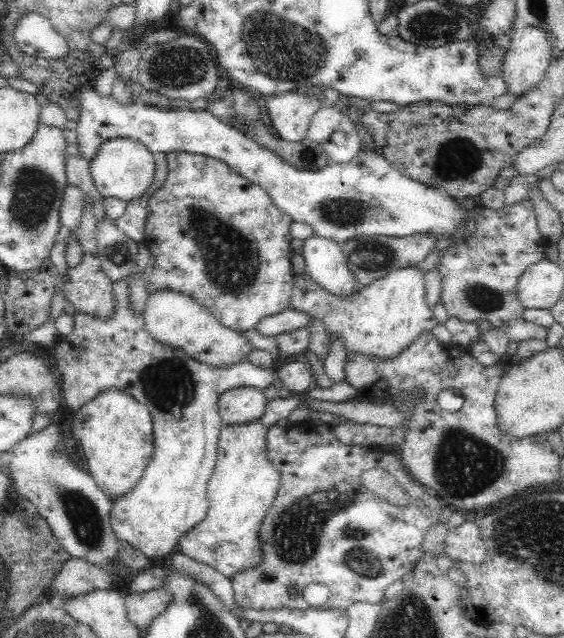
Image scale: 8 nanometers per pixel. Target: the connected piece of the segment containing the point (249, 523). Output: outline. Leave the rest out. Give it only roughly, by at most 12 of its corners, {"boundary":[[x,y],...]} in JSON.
{"boundary":[[297,394],[221,427],[207,514],[178,550],[231,574],[257,565],[281,473],[266,434]]}

